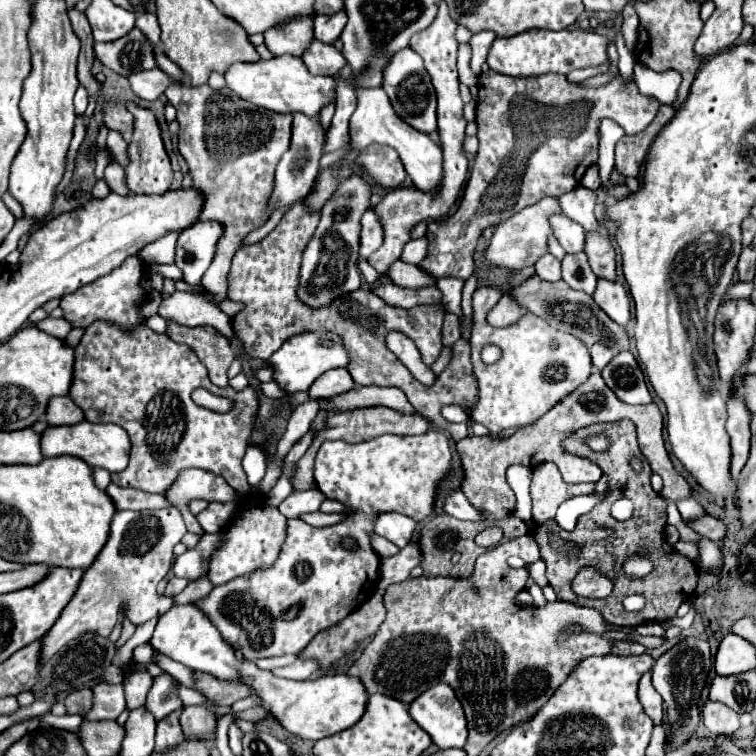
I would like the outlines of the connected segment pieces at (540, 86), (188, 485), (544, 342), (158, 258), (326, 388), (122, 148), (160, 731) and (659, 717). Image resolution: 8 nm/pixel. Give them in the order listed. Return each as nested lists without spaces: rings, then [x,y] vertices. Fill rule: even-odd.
[[[485,71],[479,75],[479,97],[477,97],[477,117],[475,123],[479,125],[479,153],[475,157],[475,165],[471,169],[471,177],[463,189],[463,197],[459,209],[445,219],[431,221],[427,225],[427,241],[429,249],[425,259],[419,263],[419,269],[429,273],[433,279],[441,277],[457,277],[467,281],[473,273],[473,253],[477,247],[477,239],[481,231],[489,225],[499,225],[503,219],[515,215],[519,209],[535,205],[545,195],[557,197],[567,191],[573,191],[585,171],[597,163],[597,127],[601,119],[611,117],[615,119],[627,135],[635,135],[643,131],[655,117],[659,109],[659,101],[655,97],[641,95],[637,85],[623,85],[621,77],[615,77],[605,87],[599,89],[581,89],[575,83],[567,83],[563,75],[543,75],[543,77],[507,77],[495,71]],[[551,135],[565,137],[563,141],[551,141]]]
[[[185,469],[165,495],[171,503],[177,503],[188,532],[201,533],[203,529],[201,529],[196,517],[189,513],[187,503],[191,499],[233,501],[237,493],[233,487],[227,485],[227,481],[223,477],[219,477],[215,473],[209,473],[203,469]]]
[[[477,287],[473,293],[473,333],[471,333],[471,359],[475,377],[479,379],[479,403],[473,409],[473,421],[485,425],[497,433],[507,427],[527,425],[543,417],[555,403],[575,391],[591,375],[591,355],[587,345],[577,337],[555,331],[541,317],[521,317],[515,325],[495,329],[485,321],[487,311],[497,303],[499,291],[493,287]],[[557,339],[559,347],[551,349],[551,341]],[[485,345],[497,345],[501,359],[493,365],[481,361],[481,349]]]
[[[171,231],[157,241],[145,245],[137,257],[147,265],[147,263],[173,263],[175,259],[175,243],[177,243],[177,233]]]
[[[331,369],[331,373],[323,373],[323,377],[319,377],[311,389],[309,389],[309,397],[311,399],[321,399],[321,397],[335,397],[339,393],[345,393],[349,389],[353,389],[355,383],[349,375],[349,371],[343,369]]]
[[[110,130],[106,140],[111,156],[123,167],[125,170],[128,163],[127,143],[118,131]]]
[[[177,709],[175,713],[169,713],[163,717],[163,721],[157,723],[157,735],[155,735],[155,751],[167,749],[167,745],[179,745],[183,741],[183,731],[179,725],[179,713],[183,709]]]
[[[645,673],[639,681],[639,701],[645,713],[653,719],[653,723],[663,723],[663,699],[651,685],[651,673]]]

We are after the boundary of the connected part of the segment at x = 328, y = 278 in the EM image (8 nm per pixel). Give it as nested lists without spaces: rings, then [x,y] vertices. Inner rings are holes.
[[[351,175],[343,185],[335,191],[335,197],[327,199],[327,205],[321,209],[321,221],[311,241],[303,251],[301,271],[299,271],[299,289],[297,297],[313,307],[327,307],[335,299],[353,293],[361,285],[361,275],[357,271],[359,257],[359,233],[361,233],[361,215],[369,209],[371,185],[365,177]]]

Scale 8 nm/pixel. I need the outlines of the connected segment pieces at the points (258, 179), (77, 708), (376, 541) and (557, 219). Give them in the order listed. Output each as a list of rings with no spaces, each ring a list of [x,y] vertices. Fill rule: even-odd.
[[[171,83],[165,97],[177,109],[177,149],[189,167],[193,189],[201,193],[205,201],[197,221],[219,221],[223,225],[223,237],[219,237],[211,267],[201,281],[217,301],[223,301],[227,299],[227,273],[235,251],[253,229],[265,225],[271,217],[269,199],[273,193],[275,167],[289,149],[293,117],[263,111],[243,101],[231,89],[213,91],[209,85],[191,87]]]
[[[81,689],[81,691],[75,691],[71,695],[67,695],[65,699],[65,709],[67,713],[79,713],[79,715],[85,715],[85,711],[91,707],[91,689]]]
[[[373,537],[373,549],[381,555],[381,557],[389,557],[389,555],[395,555],[399,551],[399,547],[391,545],[391,541],[387,541],[385,537]]]
[[[555,213],[549,217],[551,221],[551,229],[557,237],[557,241],[561,243],[561,247],[567,251],[567,253],[579,253],[583,251],[583,241],[585,241],[585,231],[579,223],[575,223],[573,219],[561,215],[561,213]]]

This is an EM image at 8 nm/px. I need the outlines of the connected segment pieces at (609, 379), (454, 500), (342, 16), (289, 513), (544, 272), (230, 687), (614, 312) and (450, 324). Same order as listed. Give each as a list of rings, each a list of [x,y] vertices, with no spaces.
[[[629,351],[617,353],[609,361],[609,367],[605,367],[601,371],[601,375],[603,375],[607,387],[613,389],[621,401],[631,403],[631,405],[651,403],[651,395],[647,391],[643,371]]]
[[[453,491],[447,501],[445,501],[445,511],[457,519],[467,519],[467,521],[485,521],[487,517],[477,511],[469,501],[467,497],[461,493],[461,491]]]
[[[345,11],[335,13],[335,17],[317,15],[317,17],[313,19],[315,39],[321,41],[321,43],[329,43],[329,45],[333,45],[333,43],[339,39],[339,35],[341,35],[345,23],[347,23],[347,13],[345,13]]]
[[[317,487],[309,489],[309,491],[295,491],[291,493],[281,505],[279,511],[285,517],[299,517],[299,513],[309,513],[309,511],[317,511],[319,505],[325,501],[325,495],[319,493]]]
[[[543,255],[535,263],[535,273],[545,281],[559,281],[561,279],[561,263],[553,255]]]
[[[195,671],[193,679],[195,679],[197,691],[207,695],[209,701],[213,701],[217,705],[233,705],[235,701],[251,695],[249,687],[245,687],[241,683],[231,683],[231,681],[219,681],[217,677],[207,675],[207,673]]]
[[[599,279],[595,293],[593,293],[595,303],[621,327],[627,325],[629,321],[629,297],[625,287],[619,281],[607,281]]]
[[[453,313],[445,315],[445,323],[443,323],[443,345],[445,347],[453,347],[455,341],[461,337],[461,329],[459,329],[459,317]]]

